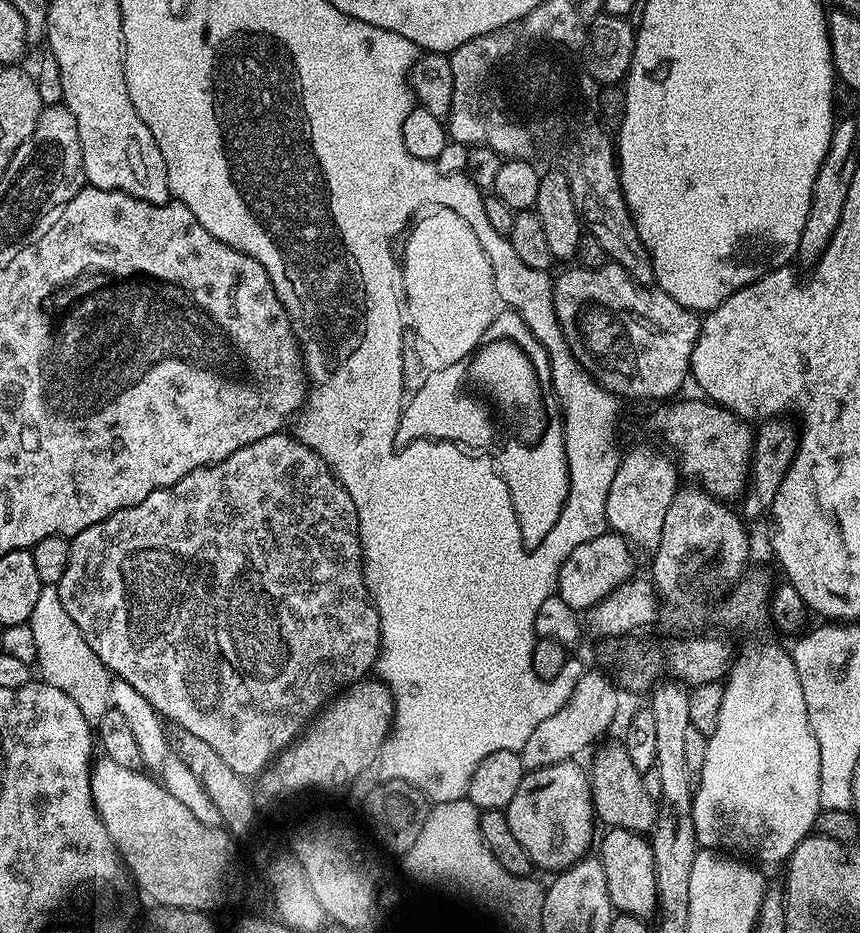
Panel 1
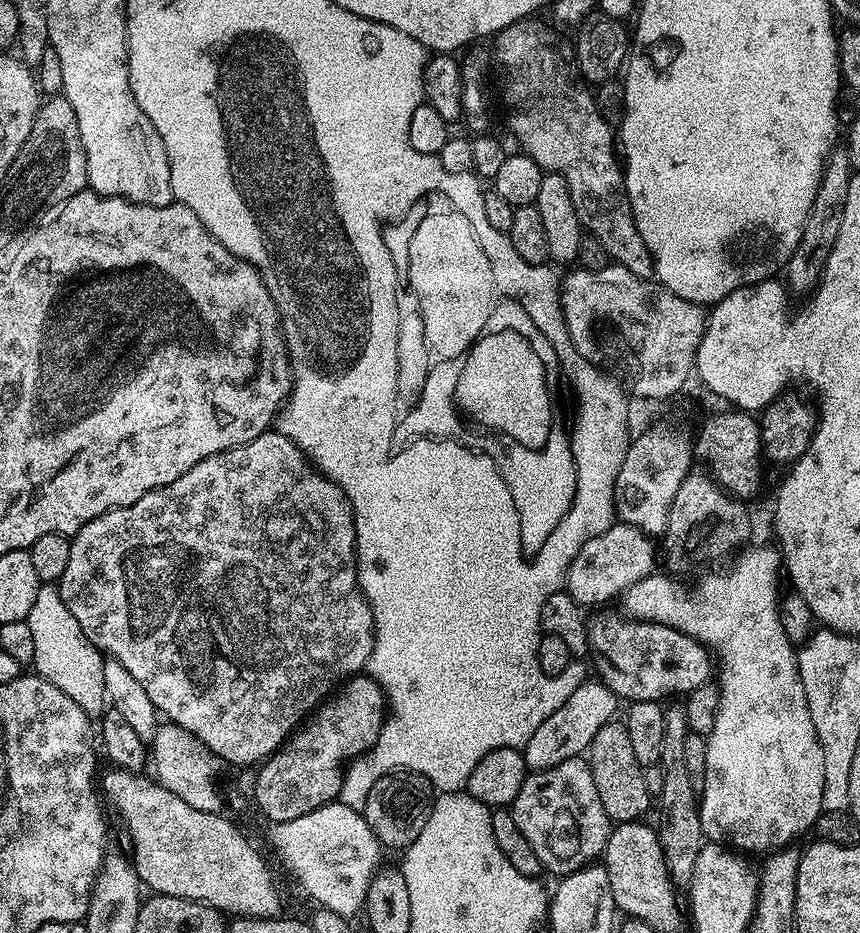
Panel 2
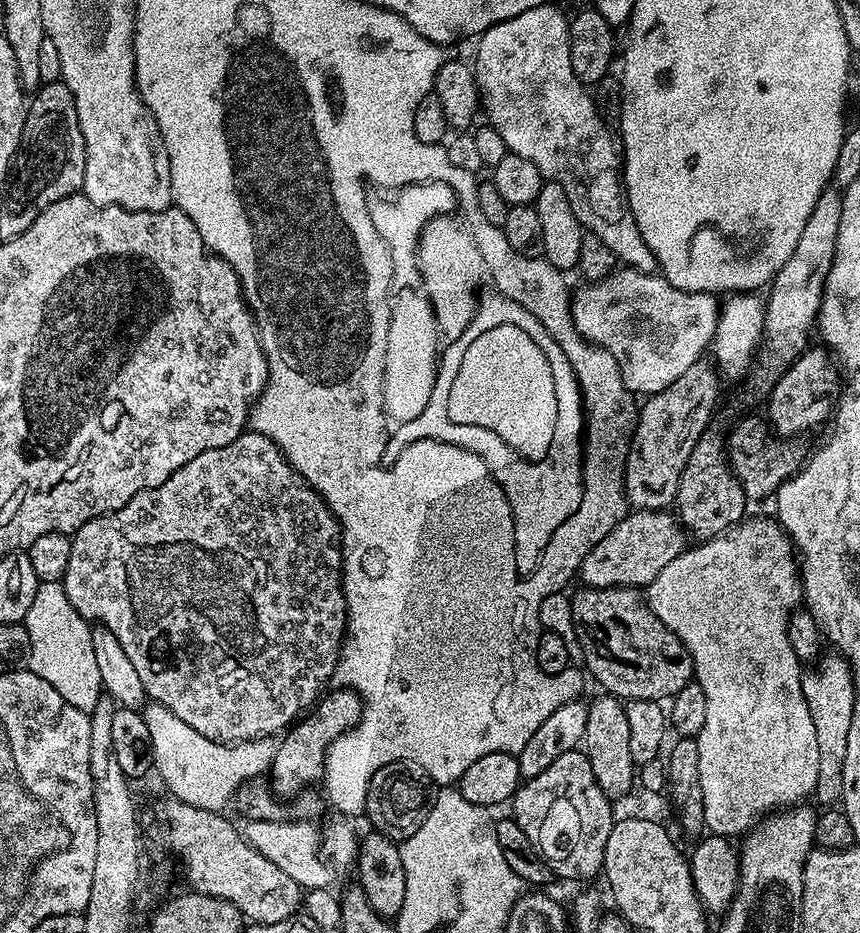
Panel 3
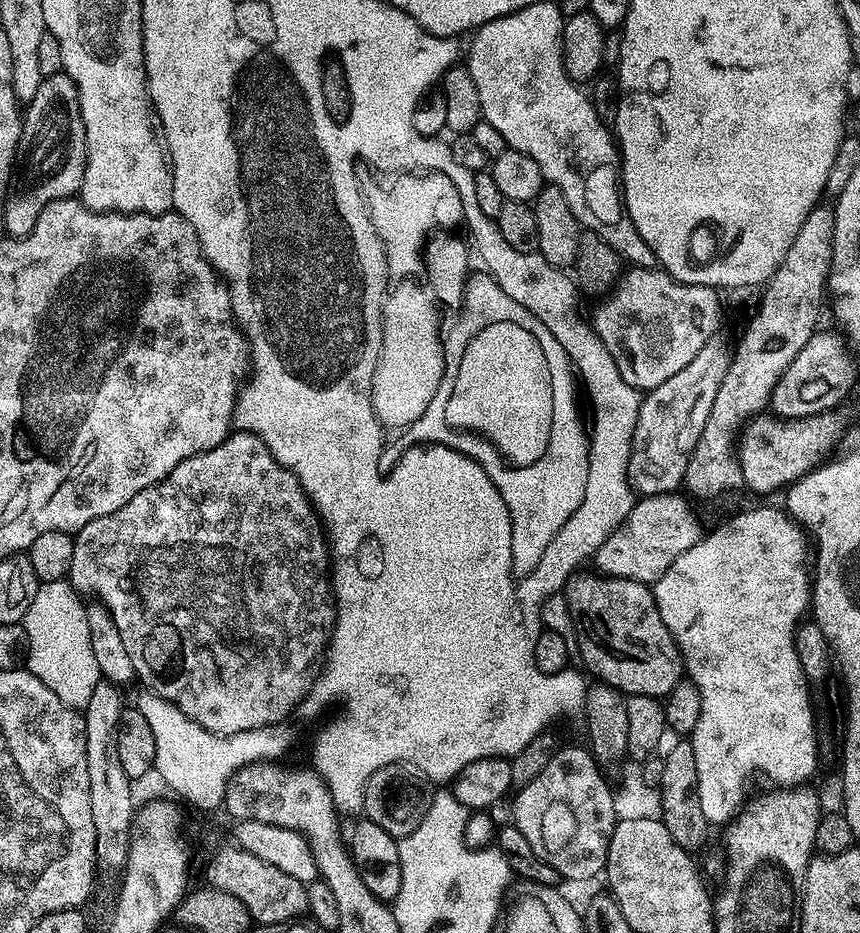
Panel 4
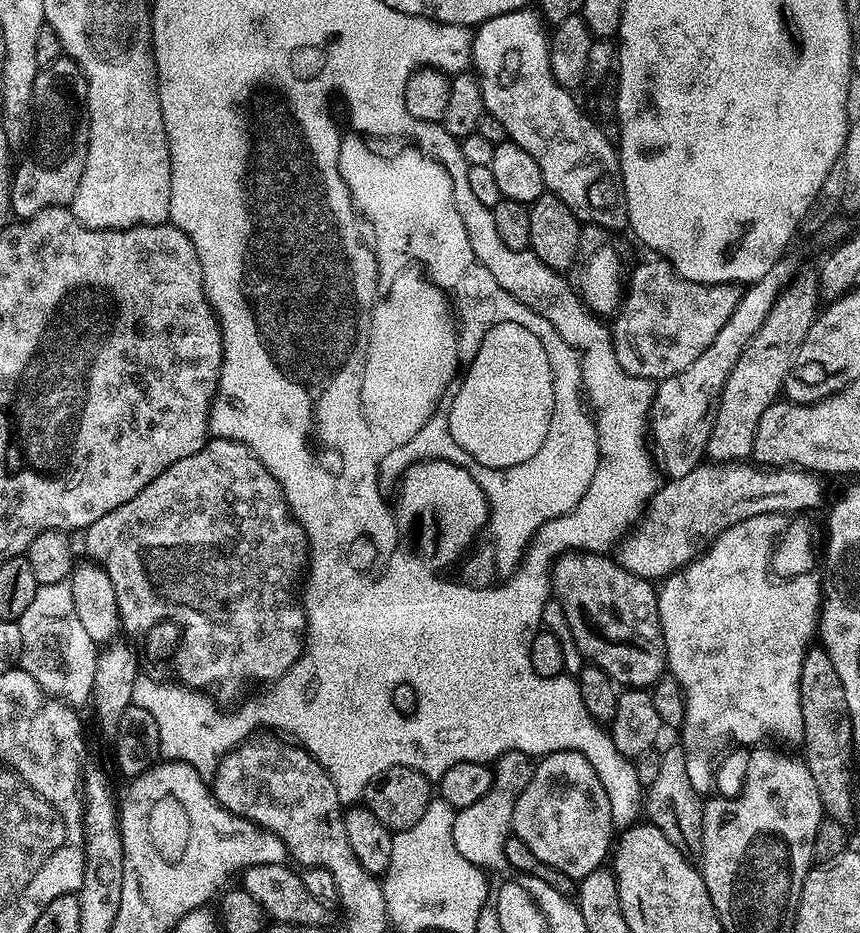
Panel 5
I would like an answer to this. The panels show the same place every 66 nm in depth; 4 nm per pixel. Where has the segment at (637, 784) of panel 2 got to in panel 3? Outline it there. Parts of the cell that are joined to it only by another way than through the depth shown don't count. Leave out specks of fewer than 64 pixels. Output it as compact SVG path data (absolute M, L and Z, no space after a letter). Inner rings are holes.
M599 694L588 704L586 734L582 745L590 762L595 780L611 800L629 793L636 782L636 765L630 754L630 726L627 725L626 706L619 697Z

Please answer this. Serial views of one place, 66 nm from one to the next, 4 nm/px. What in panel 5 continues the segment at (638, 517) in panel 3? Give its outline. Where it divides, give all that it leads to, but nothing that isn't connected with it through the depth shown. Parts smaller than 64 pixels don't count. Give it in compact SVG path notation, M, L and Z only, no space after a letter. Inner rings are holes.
M712 462L701 463L699 468L690 470L690 474L668 480L665 488L664 485L657 487L640 519L615 545L614 559L626 570L630 570L630 574L638 574L653 582L663 581L665 576L672 575L689 561L695 560L703 549L730 526L743 525L744 520L768 516L771 512L804 512L807 508L818 507L822 496L820 480L819 475L803 470L763 470L748 462L719 465Z

